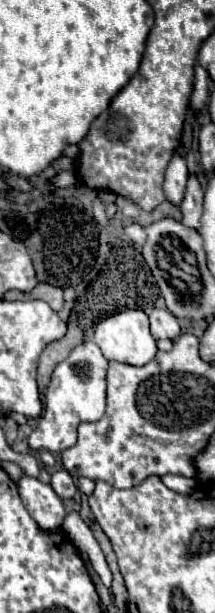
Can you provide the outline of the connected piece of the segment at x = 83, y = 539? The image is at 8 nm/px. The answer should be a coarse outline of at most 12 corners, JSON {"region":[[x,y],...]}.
{"region":[[78,512],[66,516],[62,528],[76,548],[88,554],[106,586],[112,572],[92,530]]}

